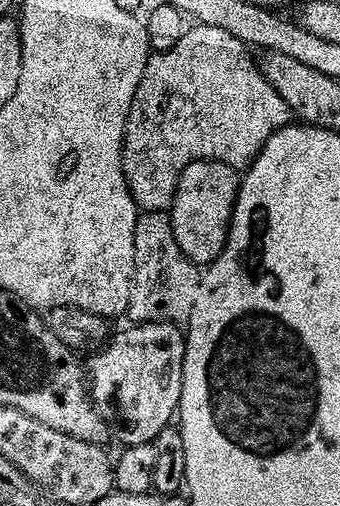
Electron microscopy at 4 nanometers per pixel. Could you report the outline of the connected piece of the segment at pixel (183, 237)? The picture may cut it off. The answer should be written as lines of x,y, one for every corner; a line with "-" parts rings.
224,162
195,163
190,165
176,180
176,195
172,199
170,218
176,222
176,235
180,235
180,247
192,255
192,259
212,259
212,255
220,252
220,243
224,243
224,227
228,227
236,208
236,198
240,192
241,176
237,168
228,167

